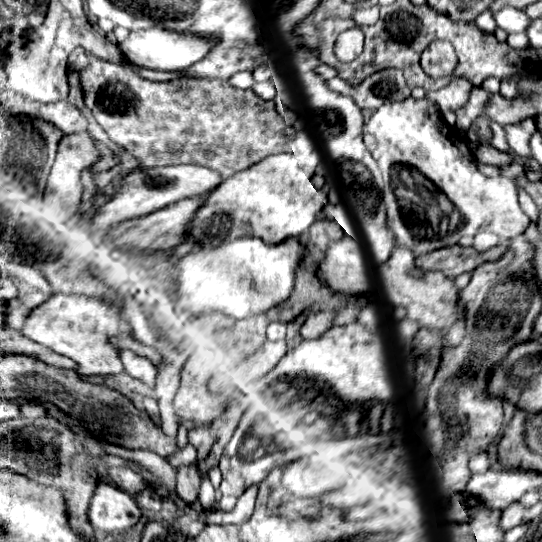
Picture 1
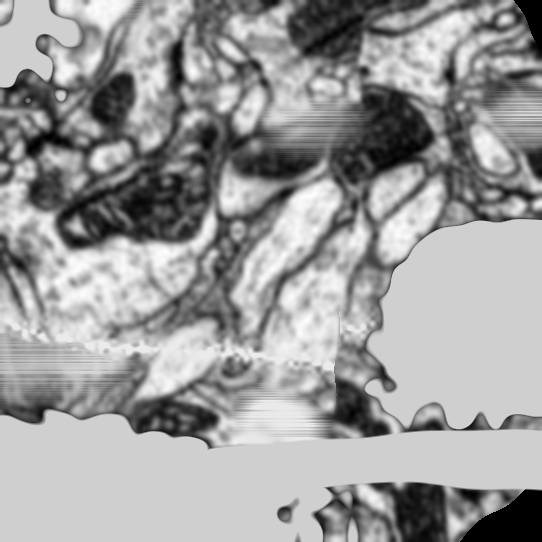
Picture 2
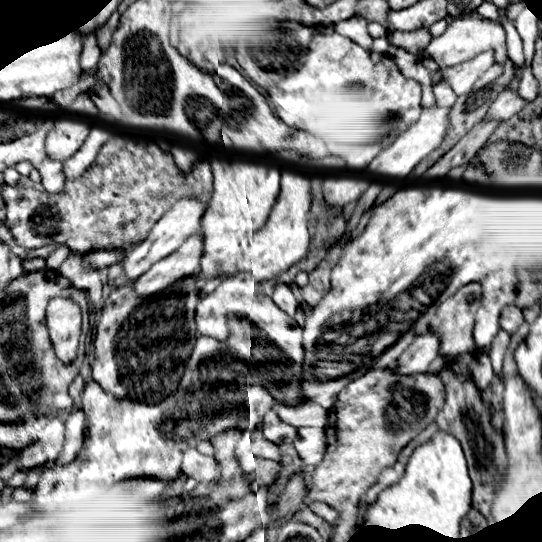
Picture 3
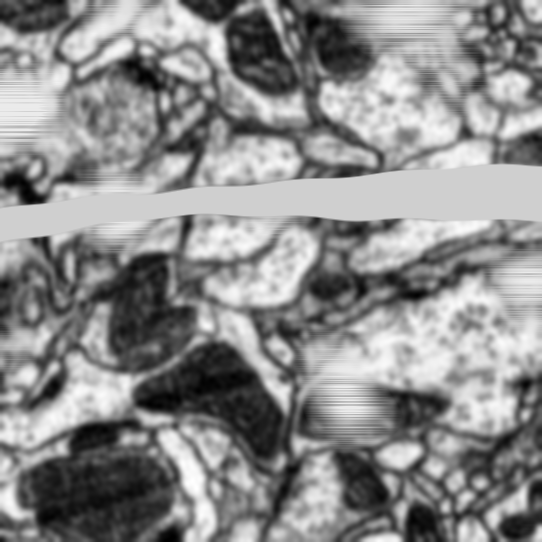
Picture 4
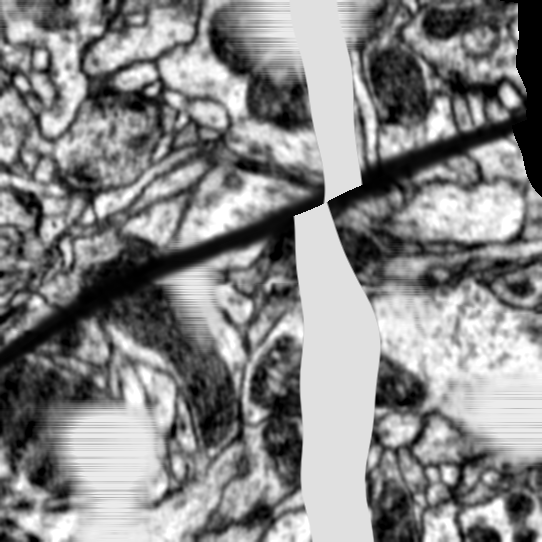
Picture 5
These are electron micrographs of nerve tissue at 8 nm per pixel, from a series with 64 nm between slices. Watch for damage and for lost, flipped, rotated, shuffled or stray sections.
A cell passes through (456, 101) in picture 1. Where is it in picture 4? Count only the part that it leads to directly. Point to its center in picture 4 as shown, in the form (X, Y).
(467, 68)

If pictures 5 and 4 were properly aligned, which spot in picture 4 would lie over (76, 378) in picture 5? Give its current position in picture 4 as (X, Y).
(123, 464)

